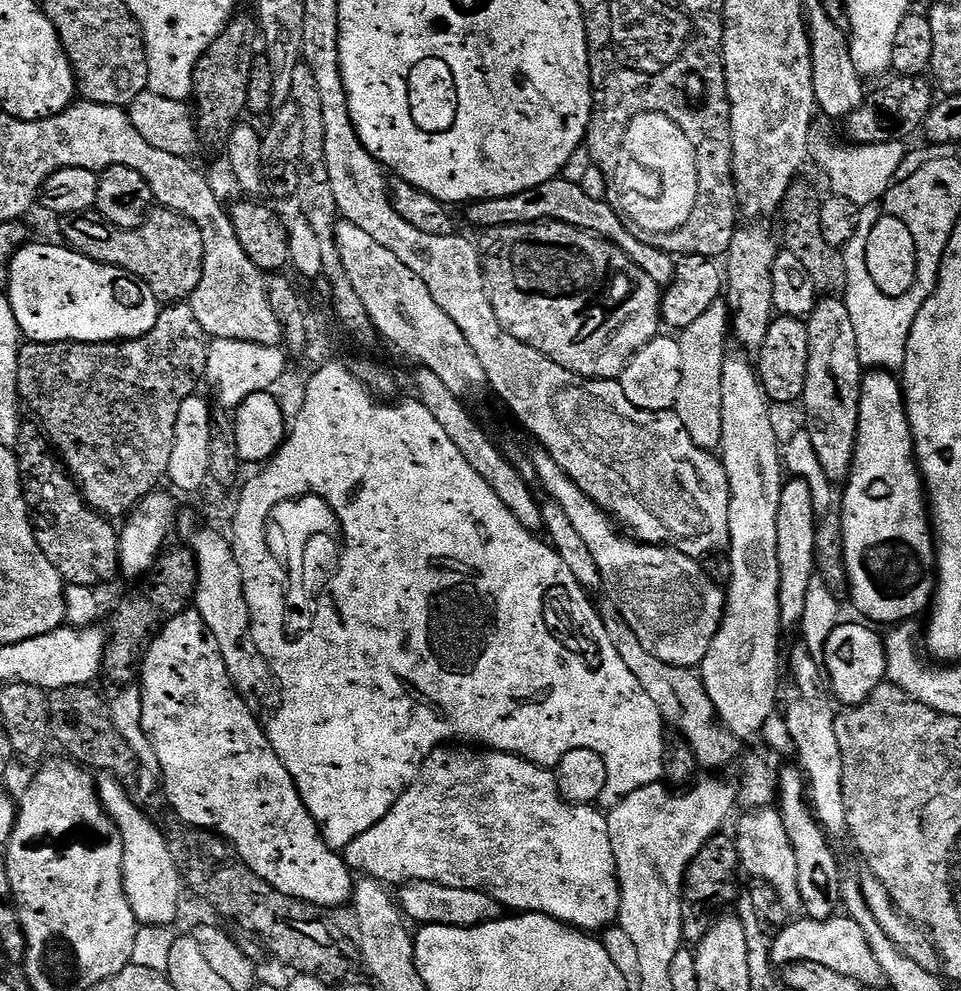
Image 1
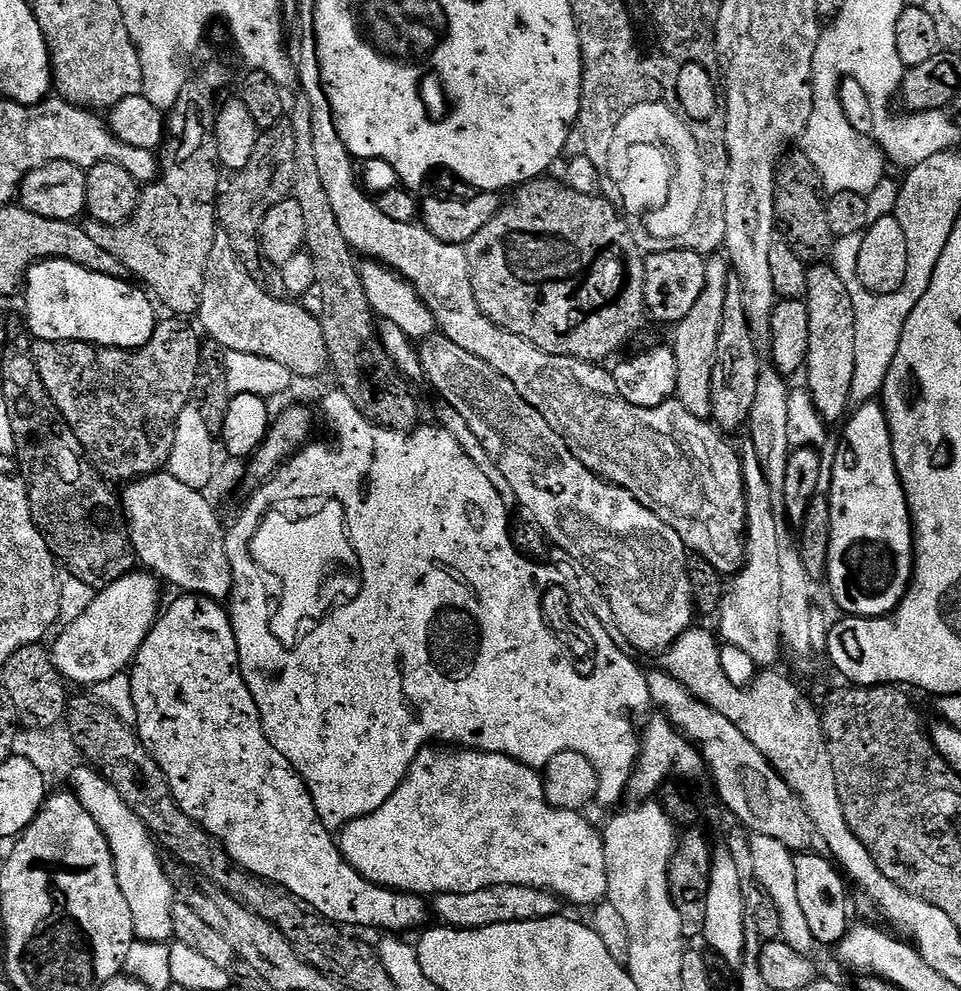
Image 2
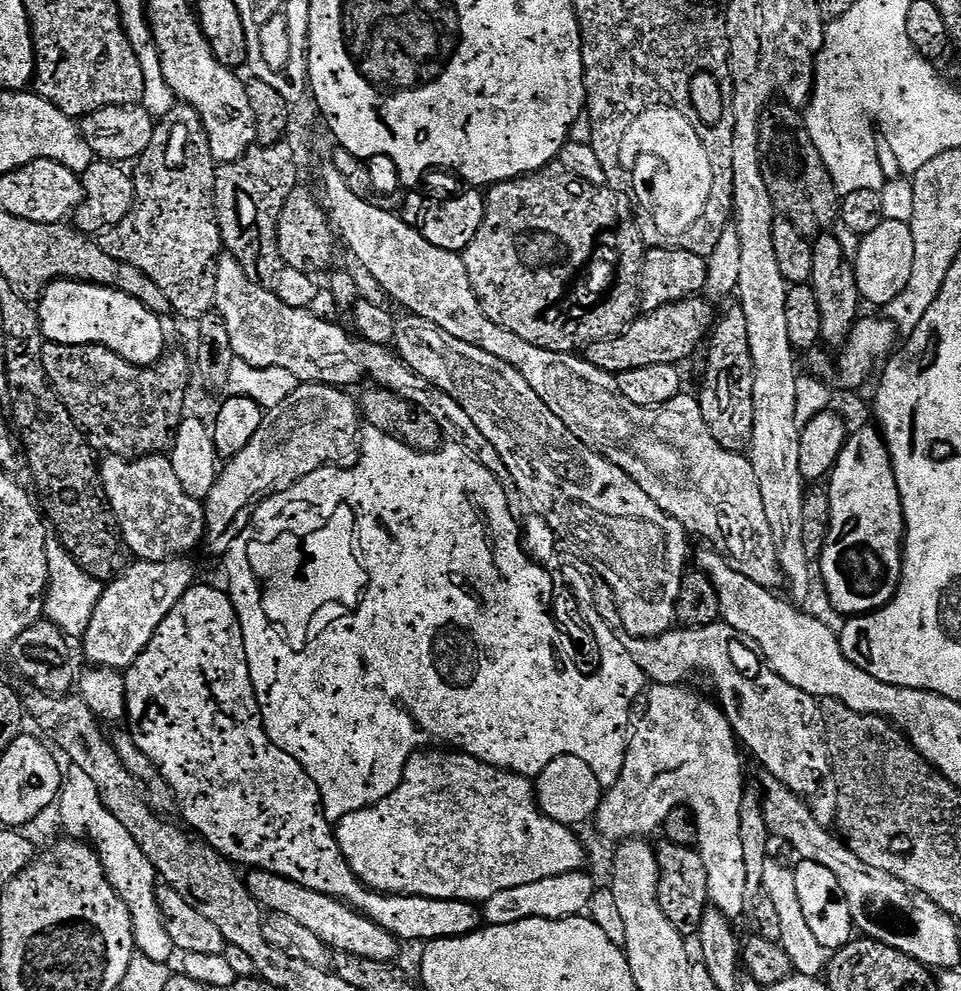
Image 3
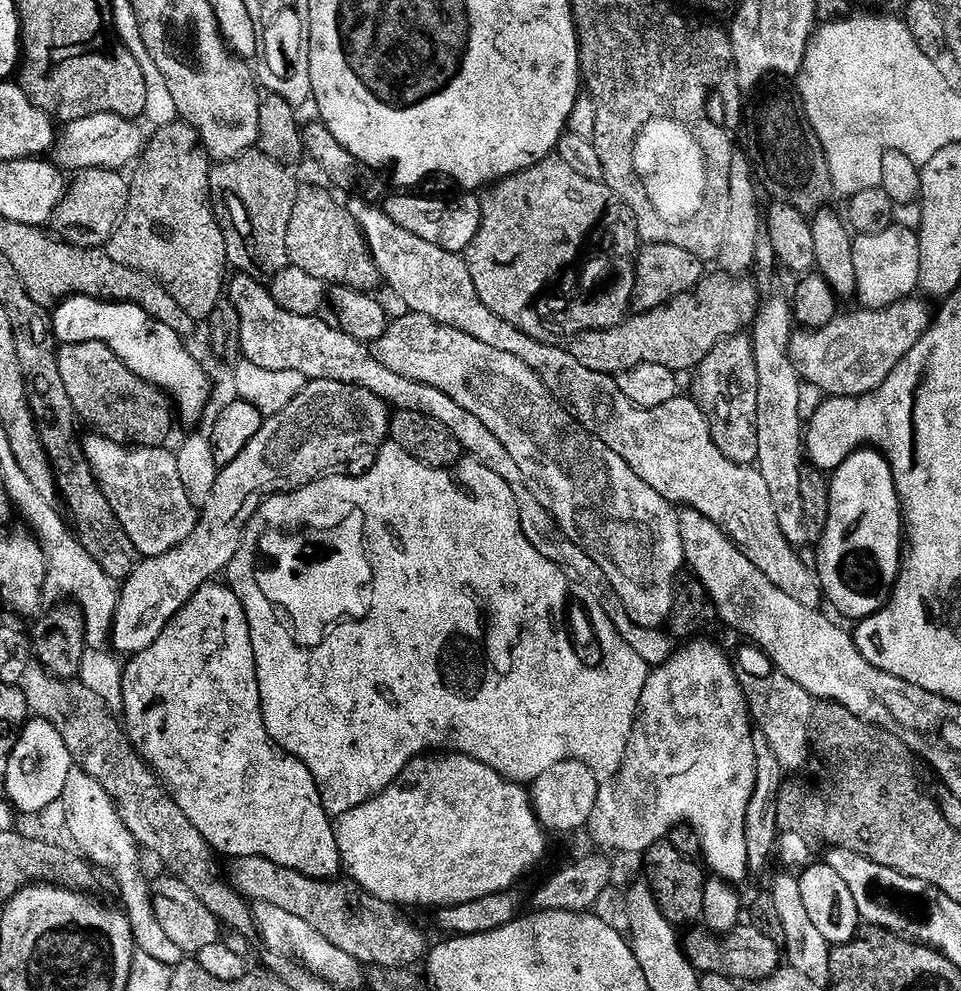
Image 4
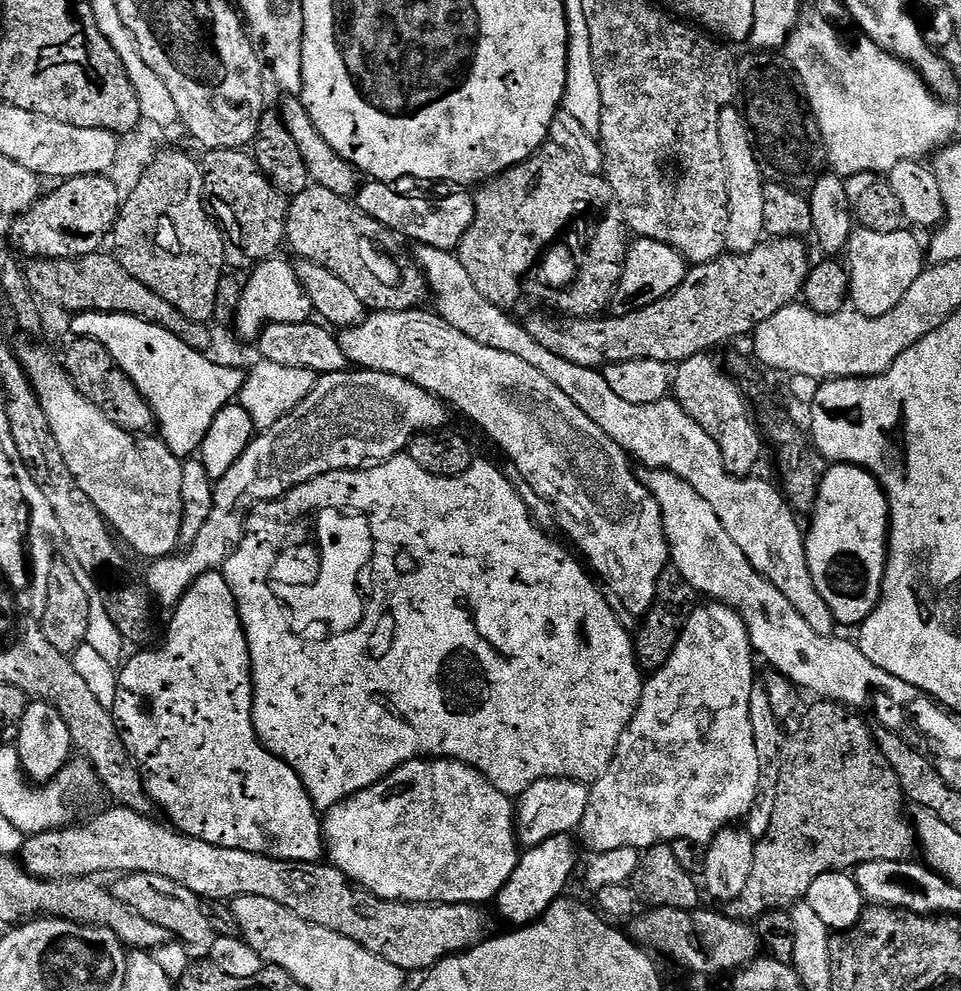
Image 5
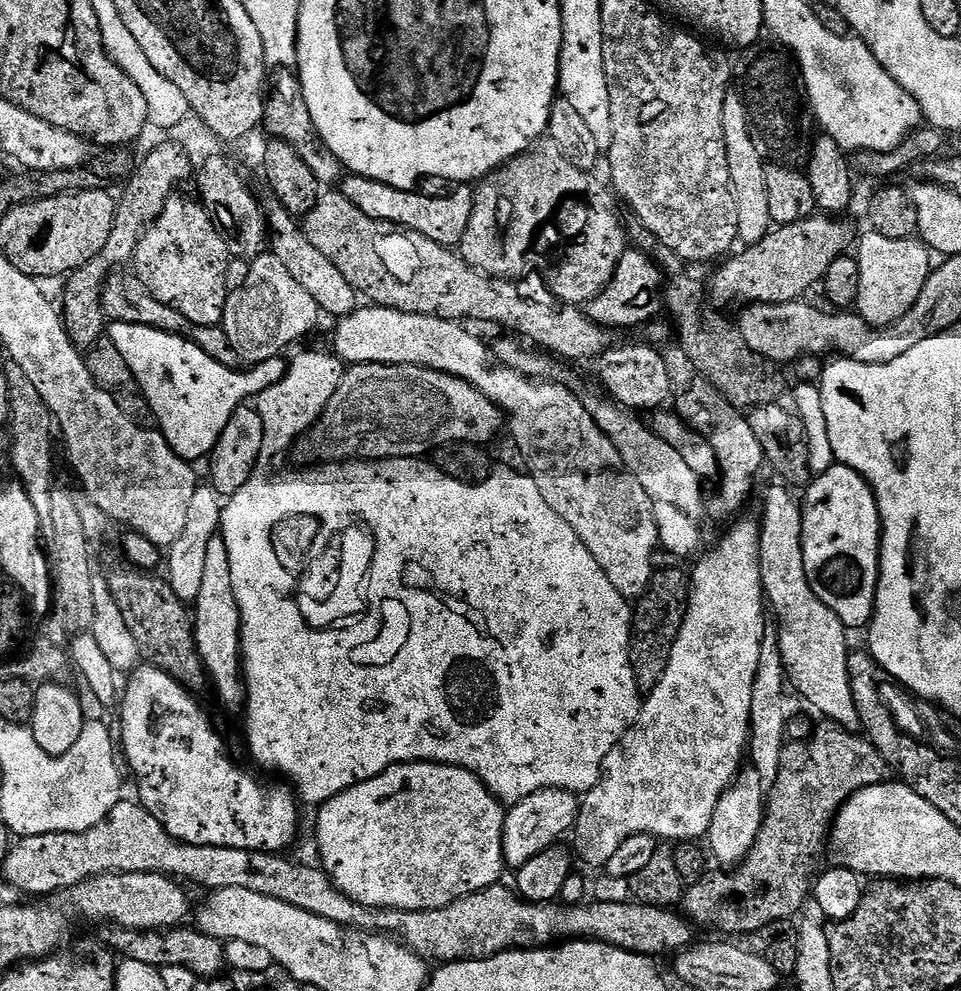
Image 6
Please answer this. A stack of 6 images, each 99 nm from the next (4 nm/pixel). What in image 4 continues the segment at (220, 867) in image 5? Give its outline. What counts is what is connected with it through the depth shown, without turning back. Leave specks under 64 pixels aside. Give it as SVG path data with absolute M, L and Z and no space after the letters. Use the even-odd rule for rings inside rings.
M237 856L229 864L232 865L228 868L226 883L232 891L237 892L249 902L270 902L270 906L278 906L281 910L287 910L289 914L302 918L302 922L310 922L310 926L314 926L314 930L318 930L318 934L322 934L322 938L326 938L328 942L334 942L334 946L338 946L340 950L346 950L346 954L350 954L362 966L377 964L377 969L380 970L411 969L416 966L412 964L418 963L419 960L421 963L429 951L430 943L428 944L427 938L424 937L423 930L414 921L407 920L403 916L405 913L397 905L388 904L382 898L370 894L351 878L316 880L298 870L278 866L266 858L257 856Z

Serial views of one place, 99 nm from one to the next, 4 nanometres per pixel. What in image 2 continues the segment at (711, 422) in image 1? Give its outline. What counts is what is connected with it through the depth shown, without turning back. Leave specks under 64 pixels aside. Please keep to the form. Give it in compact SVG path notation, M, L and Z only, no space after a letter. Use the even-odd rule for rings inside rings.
M723 255L720 256L707 257L706 290L702 292L702 298L698 298L697 305L687 318L675 325L676 344L671 345L672 353L676 355L678 362L678 386L675 399L700 420L708 420L712 414L712 379L718 358L718 338L722 330L722 318L730 304L728 301L730 264Z

